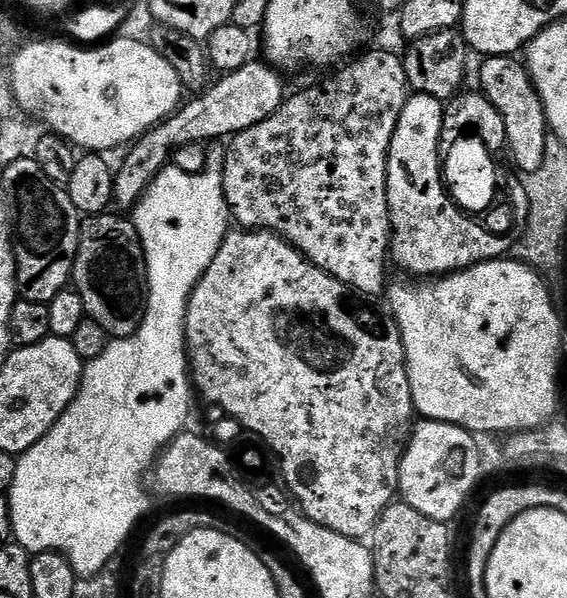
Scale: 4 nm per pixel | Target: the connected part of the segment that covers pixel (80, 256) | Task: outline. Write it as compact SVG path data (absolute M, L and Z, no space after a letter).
M107 211L83 220L72 285L84 299L87 318L98 323L107 338L117 339L132 336L140 327L148 307L150 284L146 274L146 248L133 220L125 221L112 214Z

